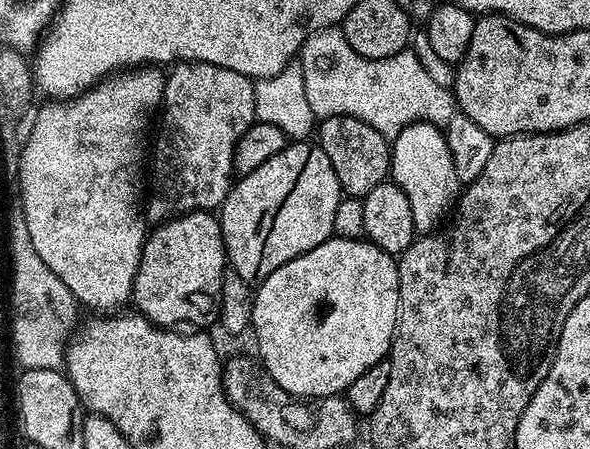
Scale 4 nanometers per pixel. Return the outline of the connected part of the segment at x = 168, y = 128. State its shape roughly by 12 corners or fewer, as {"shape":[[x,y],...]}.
{"shape":[[183,60],[149,170],[176,211],[218,211],[255,82]]}

